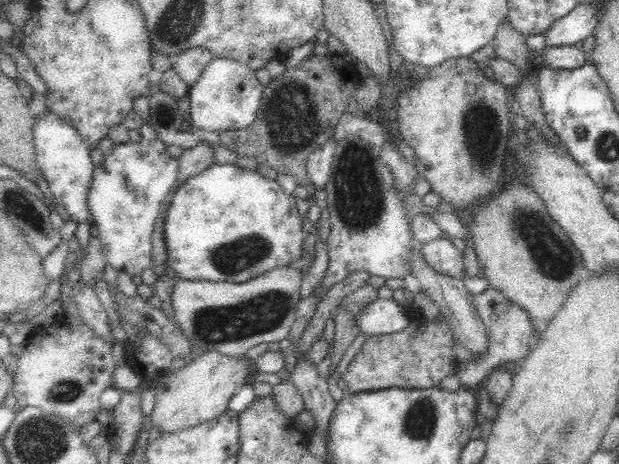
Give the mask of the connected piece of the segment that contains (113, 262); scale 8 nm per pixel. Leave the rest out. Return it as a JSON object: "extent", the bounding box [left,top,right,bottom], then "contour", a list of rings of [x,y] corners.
{"extent":[88,138,179,275],"contour":[[[156,138],[142,139],[140,142],[130,142],[112,145],[112,151],[104,154],[103,165],[94,167],[92,183],[88,191],[88,213],[93,215],[93,224],[99,231],[98,239],[104,246],[106,261],[118,271],[126,271],[127,275],[140,275],[151,267],[151,237],[156,216],[163,210],[162,202],[170,194],[179,173],[178,160],[165,150],[165,143]]]}

